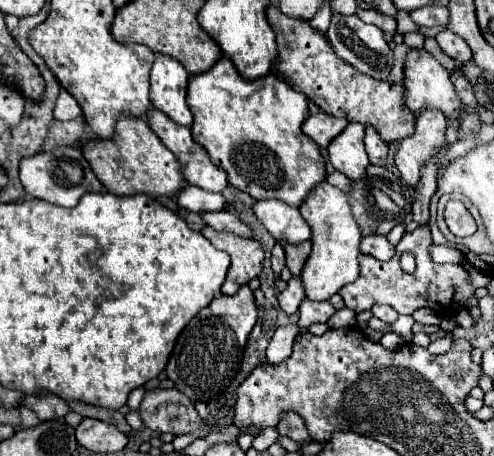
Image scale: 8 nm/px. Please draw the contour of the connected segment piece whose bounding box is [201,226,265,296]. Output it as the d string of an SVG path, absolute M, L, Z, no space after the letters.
M211 226L201 230L201 234L215 248L221 248L231 256L231 266L229 266L227 278L221 286L221 292L225 296L233 296L243 282L249 282L261 274L265 252L257 240L239 238L229 232L217 232Z

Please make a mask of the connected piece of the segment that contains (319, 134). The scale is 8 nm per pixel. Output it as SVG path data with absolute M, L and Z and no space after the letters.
M319 112L315 116L309 116L305 122L303 122L303 132L313 140L317 142L321 148L327 148L329 142L333 138L337 138L345 126L349 124L347 118L335 118L327 112Z

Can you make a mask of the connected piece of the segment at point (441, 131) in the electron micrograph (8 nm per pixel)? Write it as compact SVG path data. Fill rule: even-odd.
M425 110L415 124L415 134L399 144L395 154L395 166L399 168L403 180L415 188L421 180L421 168L429 162L439 146L445 146L447 120L439 110Z

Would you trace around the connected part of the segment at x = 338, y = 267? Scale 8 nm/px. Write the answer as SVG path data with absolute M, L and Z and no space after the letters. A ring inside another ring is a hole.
M329 182L317 184L299 210L313 230L313 250L309 254L307 264L303 266L301 280L309 300L329 300L345 284L351 284L359 278L359 244L363 234L351 212L349 196L343 190L331 186Z

